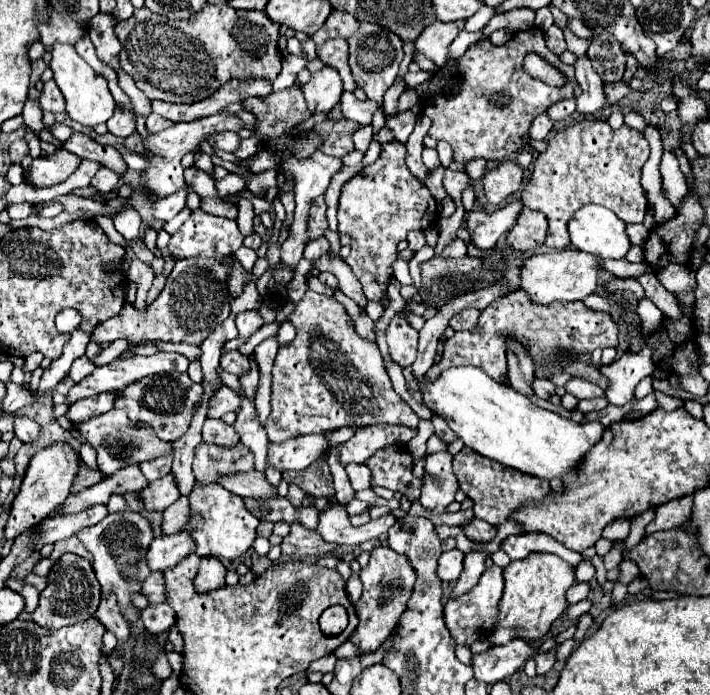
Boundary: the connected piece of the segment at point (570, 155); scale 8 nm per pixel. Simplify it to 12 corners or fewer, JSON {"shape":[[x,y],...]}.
{"shape":[[599,118],[559,130],[523,204],[547,216],[545,246],[603,204],[627,224],[649,208],[649,142]]}

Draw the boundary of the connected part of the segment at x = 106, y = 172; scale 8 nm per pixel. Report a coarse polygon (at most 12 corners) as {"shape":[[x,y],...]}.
{"shape":[[101,168],[91,186],[109,194],[117,188],[121,176],[111,168]]}

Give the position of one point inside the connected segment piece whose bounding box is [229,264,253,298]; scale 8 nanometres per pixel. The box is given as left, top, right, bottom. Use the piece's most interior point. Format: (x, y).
(236, 282)

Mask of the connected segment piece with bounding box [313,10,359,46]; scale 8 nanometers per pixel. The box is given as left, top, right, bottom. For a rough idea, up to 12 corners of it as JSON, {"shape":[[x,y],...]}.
{"shape":[[333,10],[313,42],[351,38],[359,30],[355,16]]}

